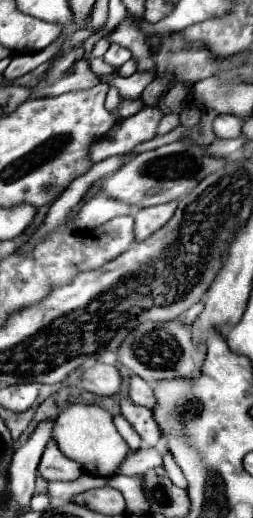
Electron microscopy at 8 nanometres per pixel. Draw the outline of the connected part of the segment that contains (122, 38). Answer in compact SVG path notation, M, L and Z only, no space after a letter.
M128 22L128 24L120 24L110 36L108 40L114 44L120 44L124 48L128 48L132 52L132 58L138 62L138 70L154 70L154 60L150 50L144 44L144 34L140 32L136 22Z

